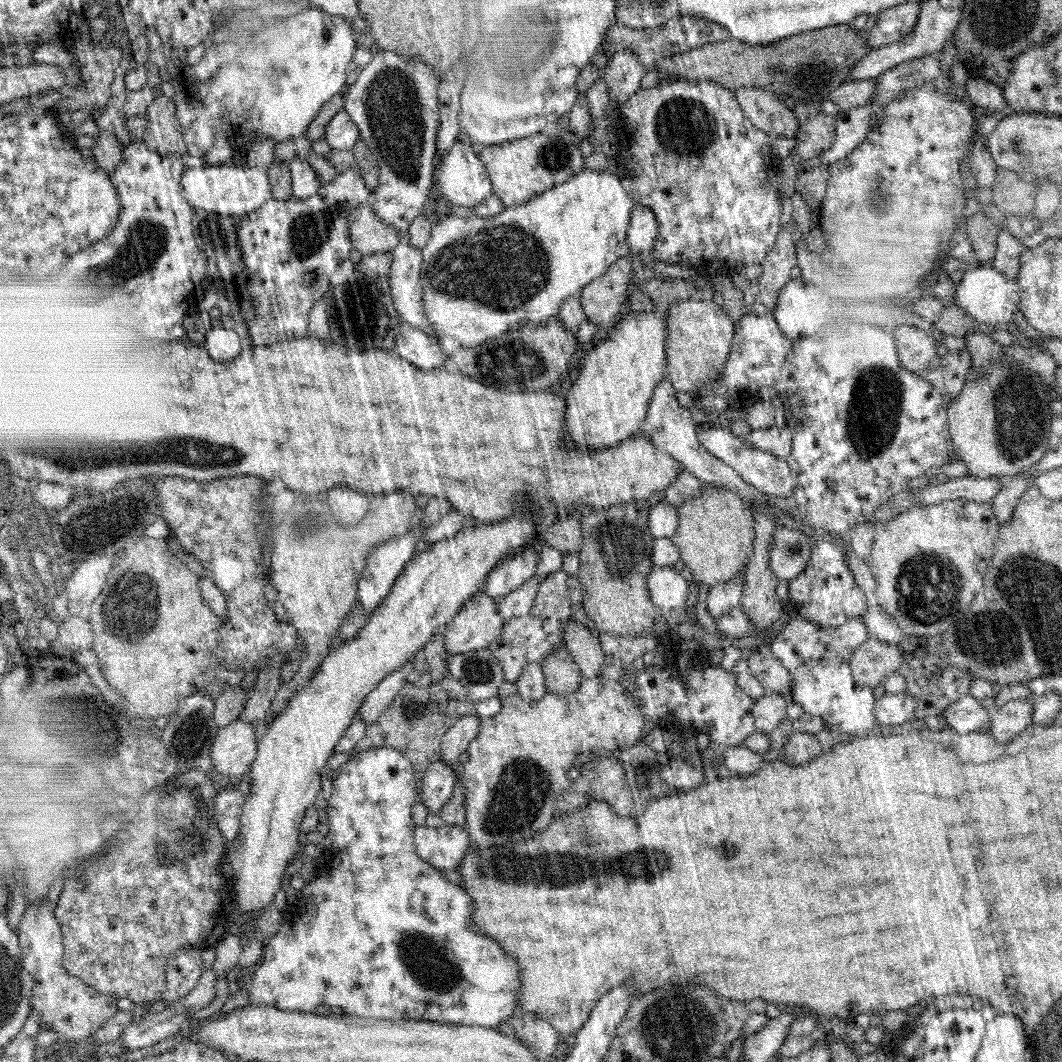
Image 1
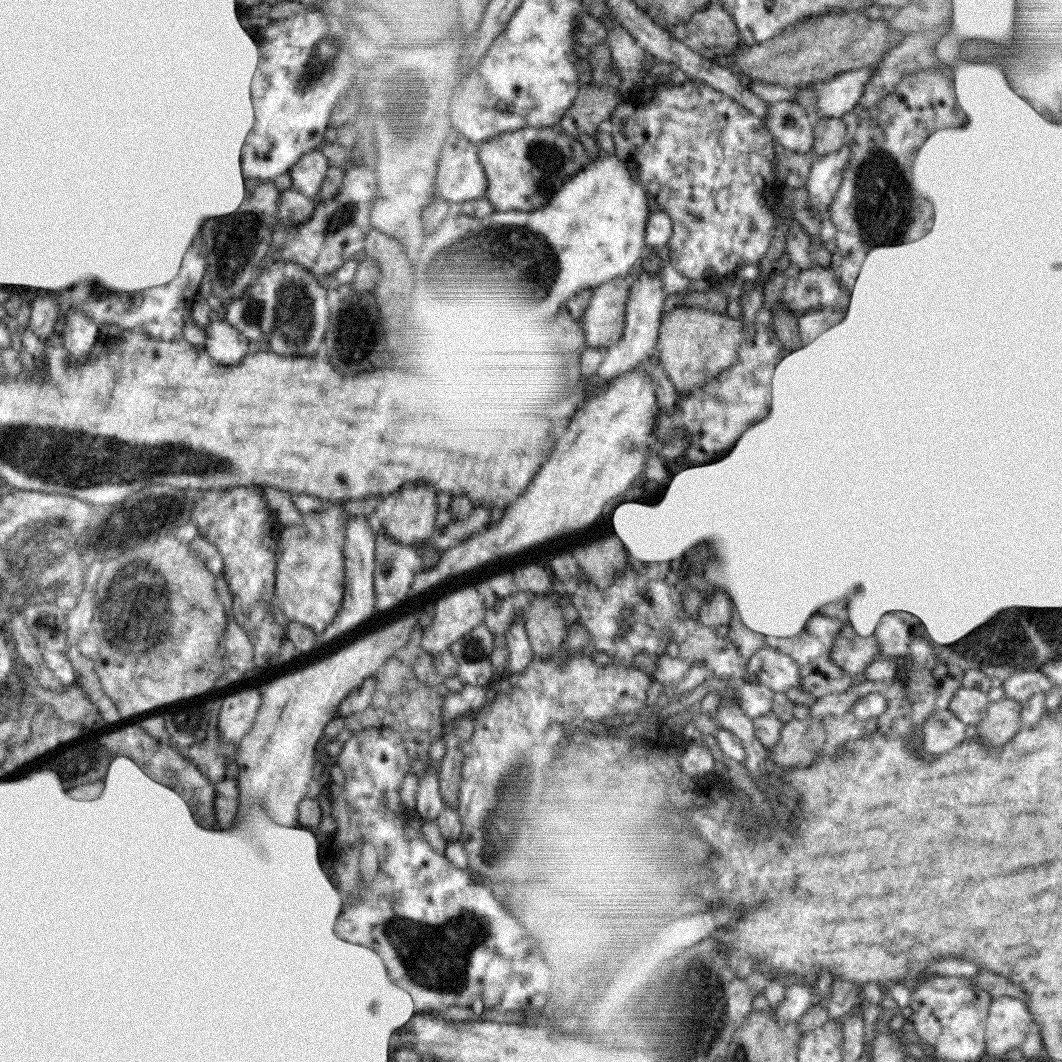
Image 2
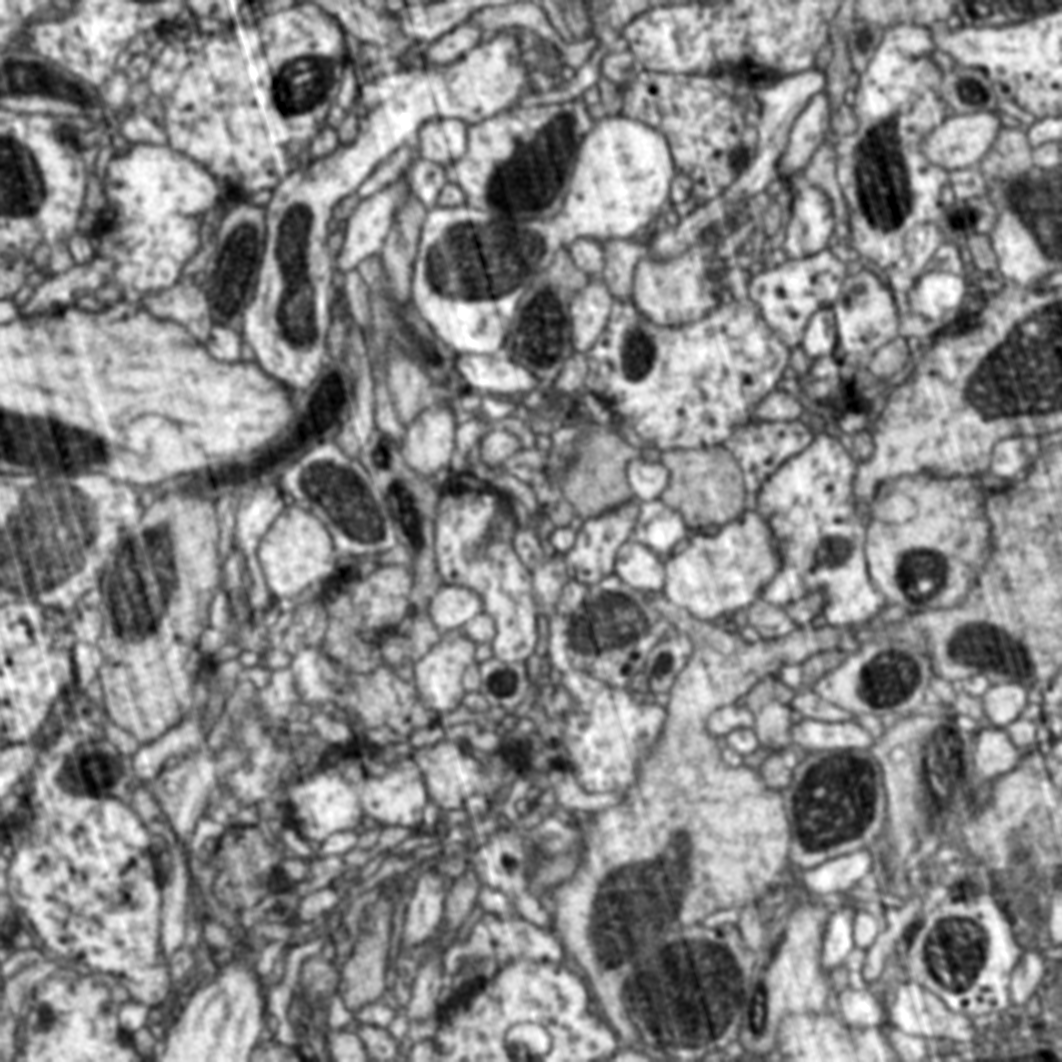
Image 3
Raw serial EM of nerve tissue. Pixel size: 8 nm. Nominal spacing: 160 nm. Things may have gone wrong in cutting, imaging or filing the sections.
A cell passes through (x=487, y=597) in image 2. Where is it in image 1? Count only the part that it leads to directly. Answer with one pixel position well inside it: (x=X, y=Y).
(x=516, y=605)

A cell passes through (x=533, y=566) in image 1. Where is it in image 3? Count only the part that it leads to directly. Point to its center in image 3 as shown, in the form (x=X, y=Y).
(x=453, y=606)

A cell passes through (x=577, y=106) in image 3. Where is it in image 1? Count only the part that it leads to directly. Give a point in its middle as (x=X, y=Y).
(x=520, y=169)

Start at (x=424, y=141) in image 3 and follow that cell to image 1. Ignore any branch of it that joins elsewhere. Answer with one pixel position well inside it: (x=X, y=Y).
(x=460, y=177)

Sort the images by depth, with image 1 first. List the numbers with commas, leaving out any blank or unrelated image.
1, 2, 3

